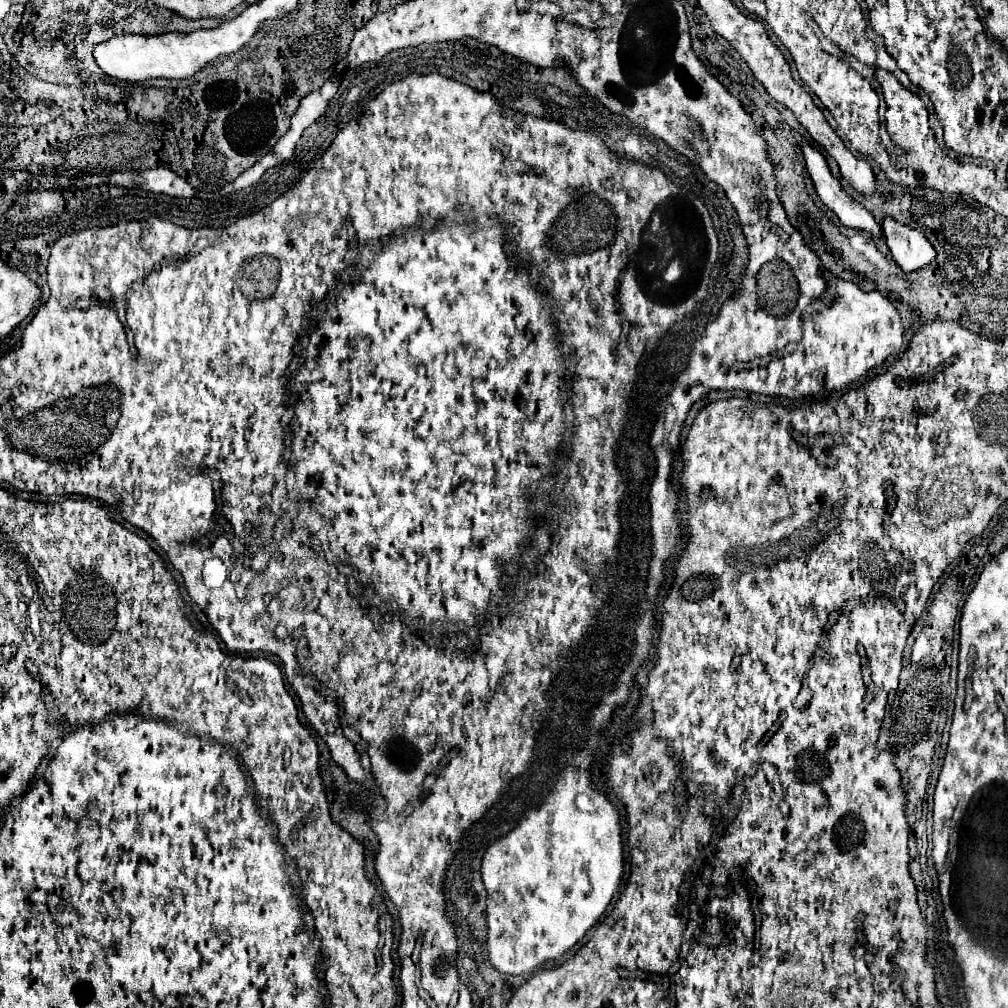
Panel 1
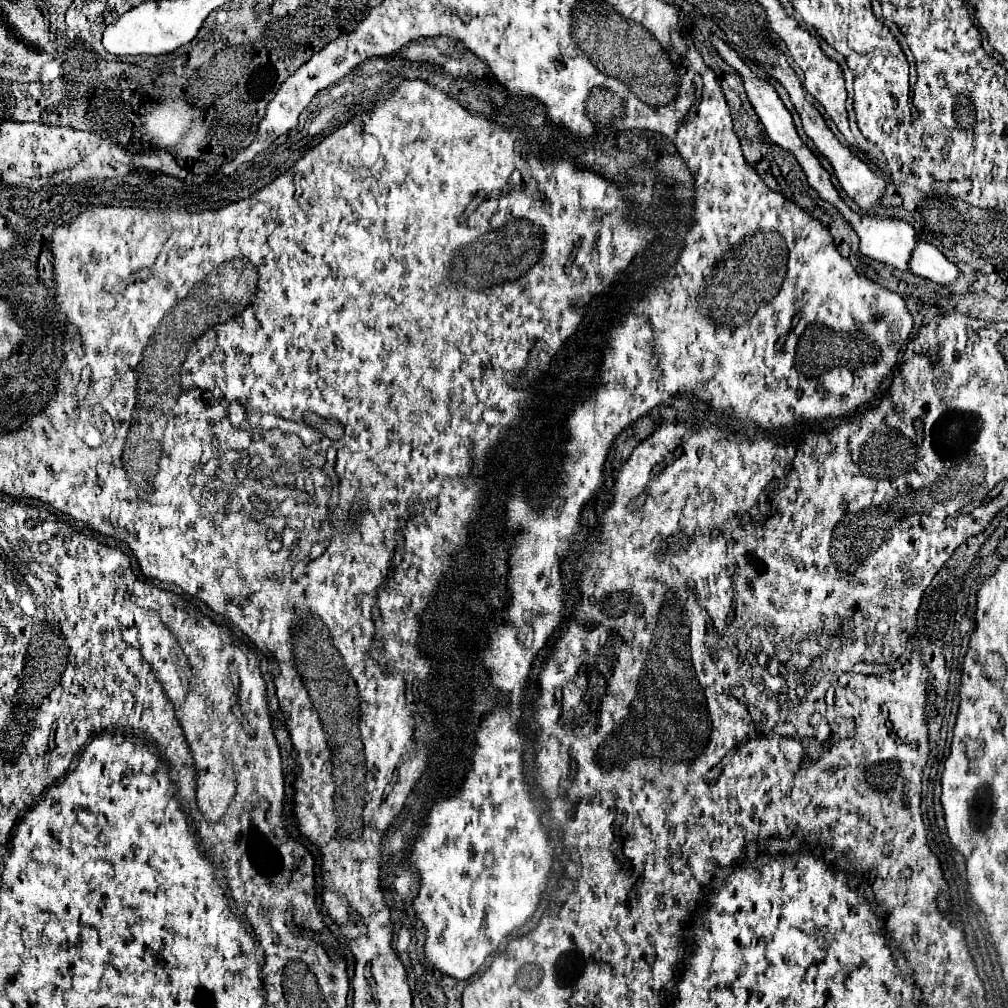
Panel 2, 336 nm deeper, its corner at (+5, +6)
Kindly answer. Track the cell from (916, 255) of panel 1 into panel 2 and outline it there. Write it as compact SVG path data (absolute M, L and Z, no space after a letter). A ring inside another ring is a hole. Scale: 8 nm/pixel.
M920 240L912 250L908 268L912 274L938 284L950 284L958 278L956 264L950 262L934 244L924 240Z

